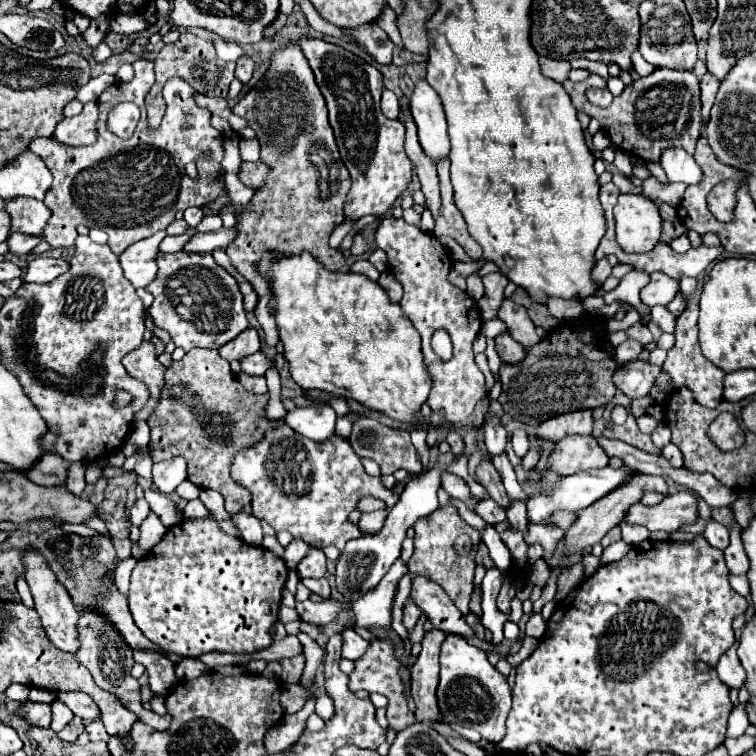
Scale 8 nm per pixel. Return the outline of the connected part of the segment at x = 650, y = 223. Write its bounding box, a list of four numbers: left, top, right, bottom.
[614,195,664,253]

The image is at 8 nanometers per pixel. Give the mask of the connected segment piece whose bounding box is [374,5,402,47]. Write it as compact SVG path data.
M384 5L384 9L382 9L380 17L378 17L374 23L376 23L378 27L382 27L382 29L388 33L388 37L390 37L398 47L402 47L402 43L400 43L400 33L398 33L398 27L396 27L394 17L396 17L396 13L392 11L392 7Z

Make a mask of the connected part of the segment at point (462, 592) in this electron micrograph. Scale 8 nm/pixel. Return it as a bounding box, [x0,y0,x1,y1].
[408,505,480,613]

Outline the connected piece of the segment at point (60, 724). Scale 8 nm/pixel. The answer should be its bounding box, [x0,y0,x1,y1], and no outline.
[52,701,74,733]

